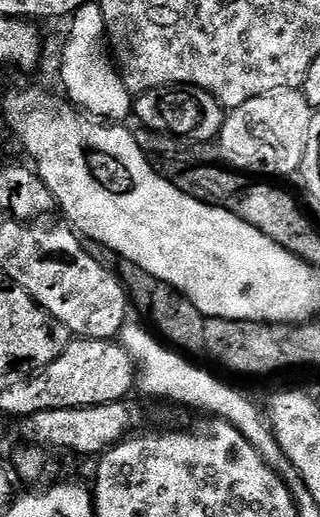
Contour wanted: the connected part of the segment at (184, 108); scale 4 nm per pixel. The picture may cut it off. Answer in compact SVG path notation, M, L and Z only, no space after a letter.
M166 84L141 93L133 101L132 112L146 128L154 132L167 132L170 136L183 136L186 140L217 141L222 124L228 115L227 109L208 90L191 84Z

